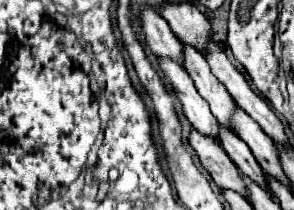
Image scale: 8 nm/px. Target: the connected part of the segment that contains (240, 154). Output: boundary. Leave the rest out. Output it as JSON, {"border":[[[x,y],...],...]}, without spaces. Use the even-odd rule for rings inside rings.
{"border":[[[219,125],[219,141],[221,147],[225,149],[225,153],[231,157],[231,161],[241,169],[243,175],[247,175],[249,179],[257,181],[261,187],[267,187],[265,177],[263,177],[263,169],[259,167],[259,163],[255,161],[251,149],[245,145],[245,141],[241,141],[229,127]]]}

